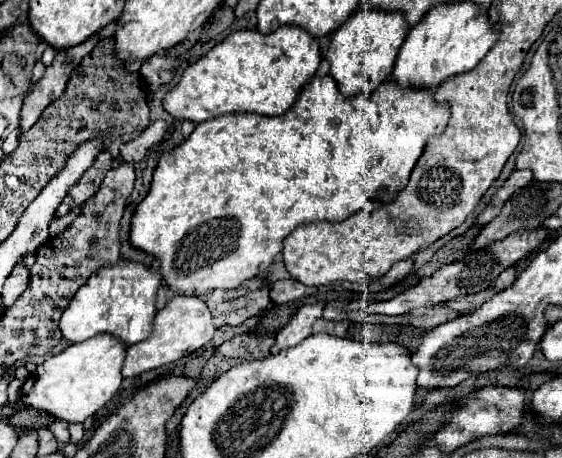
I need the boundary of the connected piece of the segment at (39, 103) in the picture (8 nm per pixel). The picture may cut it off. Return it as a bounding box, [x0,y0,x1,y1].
[20,36,100,132]

